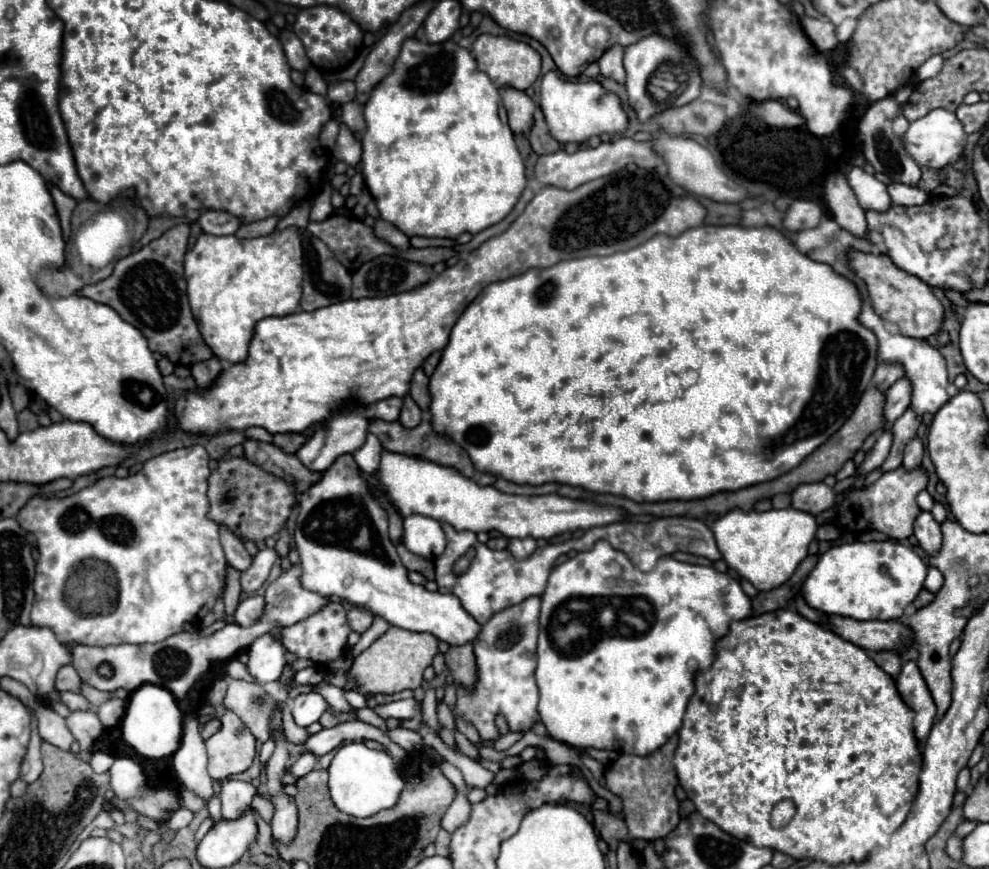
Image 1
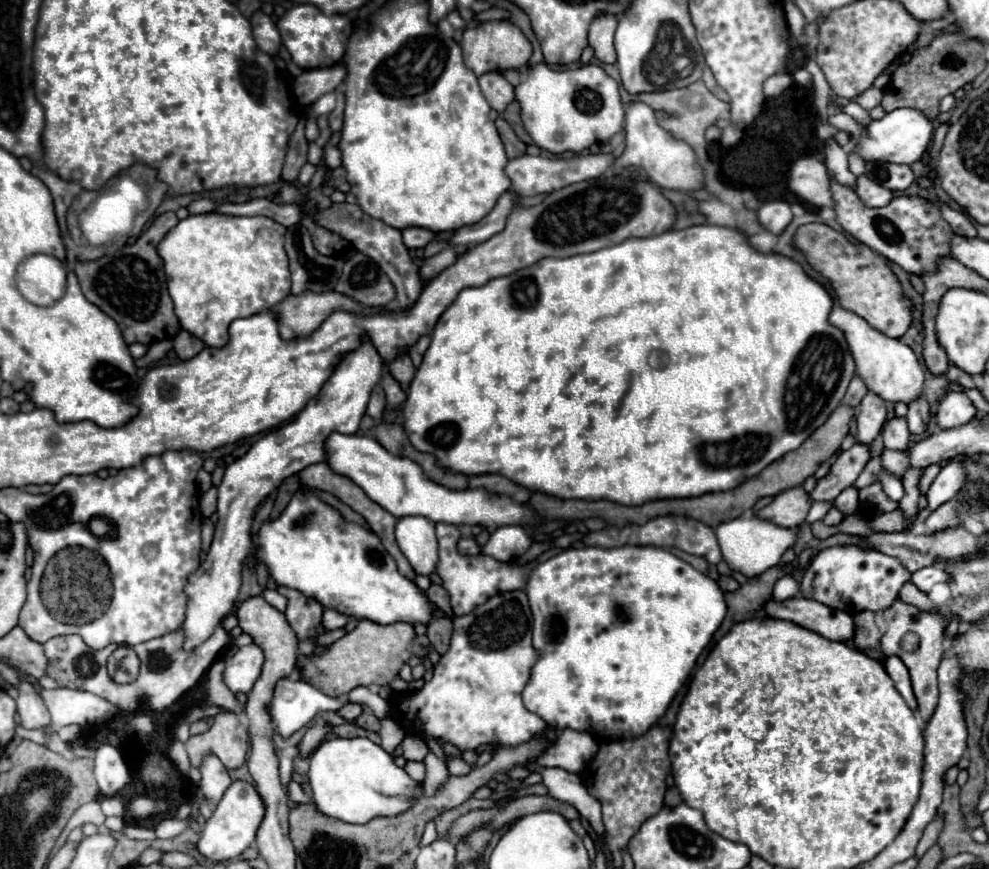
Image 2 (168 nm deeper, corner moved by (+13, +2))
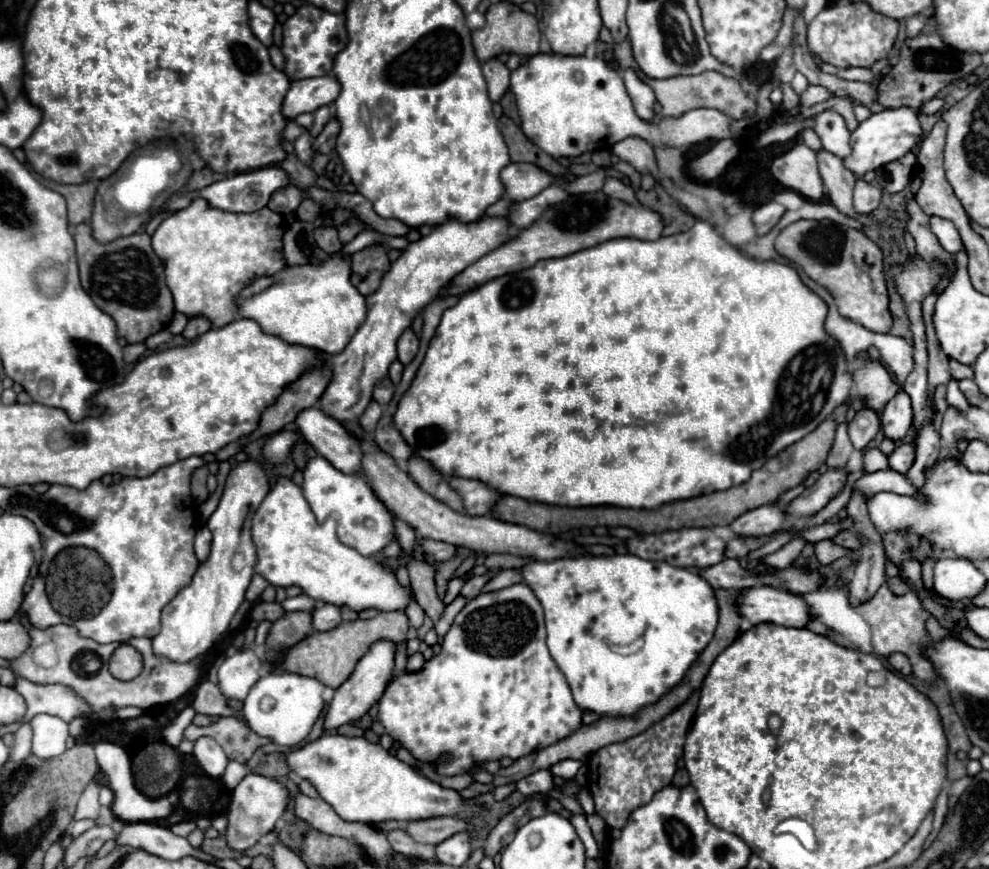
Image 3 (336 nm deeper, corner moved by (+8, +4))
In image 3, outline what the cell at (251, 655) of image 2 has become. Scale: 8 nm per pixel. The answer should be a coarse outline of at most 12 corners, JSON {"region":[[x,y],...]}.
{"region":[[237,651],[219,667],[225,699],[245,701],[261,677],[253,651]]}

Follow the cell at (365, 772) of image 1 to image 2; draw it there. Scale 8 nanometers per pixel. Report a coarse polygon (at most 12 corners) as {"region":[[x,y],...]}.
{"region":[[370,739],[310,755],[316,807],[346,823],[398,815],[422,785]]}

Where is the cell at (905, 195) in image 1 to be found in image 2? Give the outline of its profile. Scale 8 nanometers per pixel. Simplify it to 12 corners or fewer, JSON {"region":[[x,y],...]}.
{"region":[[858,177],[856,193],[868,207],[886,207],[890,189]]}

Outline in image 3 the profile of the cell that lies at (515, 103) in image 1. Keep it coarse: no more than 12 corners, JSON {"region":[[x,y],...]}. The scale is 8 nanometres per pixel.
{"region":[[497,57],[487,59],[483,75],[491,101],[509,89],[509,69]]}

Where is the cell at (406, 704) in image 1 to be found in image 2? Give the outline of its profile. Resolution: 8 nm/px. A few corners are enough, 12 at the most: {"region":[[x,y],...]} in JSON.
{"region":[[278,681],[270,717],[282,737],[346,697],[328,697],[306,681]]}

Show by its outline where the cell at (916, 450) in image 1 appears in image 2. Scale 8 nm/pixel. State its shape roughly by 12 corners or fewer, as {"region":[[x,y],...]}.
{"region":[[894,417],[882,431],[884,447],[906,451],[910,431],[906,419]]}

